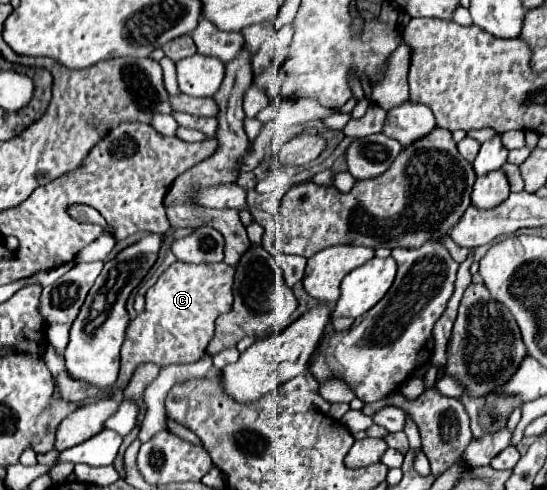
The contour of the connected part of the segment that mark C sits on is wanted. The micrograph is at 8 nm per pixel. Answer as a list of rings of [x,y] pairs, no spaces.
[[[174,262],[158,282],[146,294],[146,310],[138,314],[126,332],[126,342],[122,346],[122,368],[120,378],[110,388],[90,388],[90,384],[82,384],[82,380],[74,380],[66,370],[54,376],[60,396],[68,402],[78,402],[86,398],[116,394],[124,390],[130,382],[132,374],[140,364],[152,362],[160,368],[170,364],[190,364],[202,358],[208,342],[214,336],[214,320],[230,312],[232,308],[232,284],[234,284],[234,268],[218,262],[218,264],[178,264]]]

